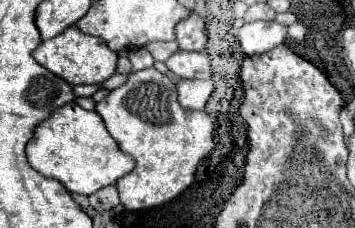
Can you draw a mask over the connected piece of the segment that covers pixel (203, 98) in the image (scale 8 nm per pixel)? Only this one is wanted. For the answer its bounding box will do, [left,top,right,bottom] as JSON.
[176,79,214,111]

